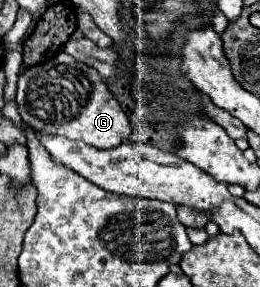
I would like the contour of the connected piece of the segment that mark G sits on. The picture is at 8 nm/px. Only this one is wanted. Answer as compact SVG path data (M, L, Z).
M63 50L41 64L21 70L17 106L21 118L45 136L61 134L69 140L83 140L101 150L119 146L131 136L131 122L101 80L99 72L77 62Z

